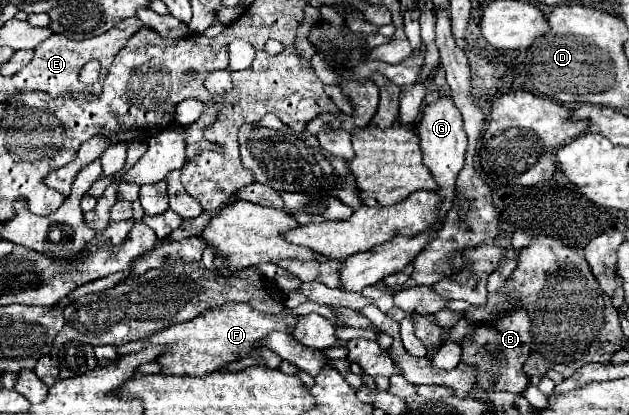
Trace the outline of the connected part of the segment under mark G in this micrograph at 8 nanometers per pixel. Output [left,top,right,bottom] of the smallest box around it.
[419,97,467,215]

